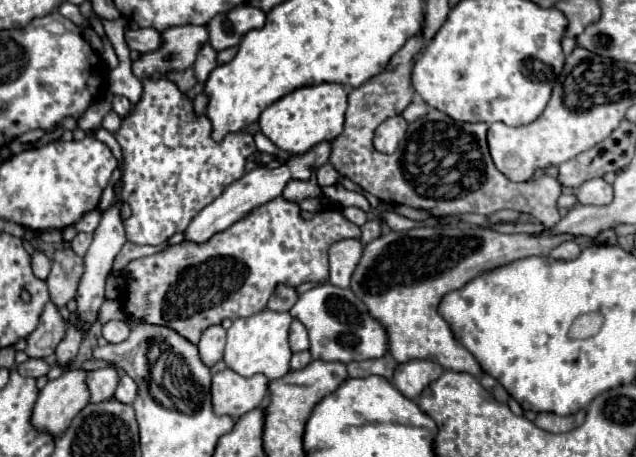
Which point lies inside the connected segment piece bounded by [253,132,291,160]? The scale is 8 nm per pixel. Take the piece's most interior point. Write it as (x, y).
(262, 143)

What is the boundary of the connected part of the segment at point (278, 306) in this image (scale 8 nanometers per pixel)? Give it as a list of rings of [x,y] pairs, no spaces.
[[[279,285],[279,289],[273,293],[273,297],[269,299],[269,309],[273,311],[289,311],[291,305],[295,305],[299,293],[295,287],[287,287],[287,285]]]

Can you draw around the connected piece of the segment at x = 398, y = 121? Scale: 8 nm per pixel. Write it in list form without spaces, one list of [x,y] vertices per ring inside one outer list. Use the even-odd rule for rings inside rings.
[[[397,115],[397,117],[391,117],[387,121],[383,121],[377,131],[375,131],[375,137],[373,137],[373,147],[379,151],[379,153],[393,153],[399,145],[399,141],[403,139],[407,131],[407,121]]]

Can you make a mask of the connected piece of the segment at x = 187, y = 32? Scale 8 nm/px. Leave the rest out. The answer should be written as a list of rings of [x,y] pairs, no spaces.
[[[205,25],[171,27],[163,31],[161,37],[163,45],[157,51],[145,53],[141,55],[141,59],[133,61],[135,77],[143,79],[145,75],[183,71],[195,63],[199,49],[209,41]]]

